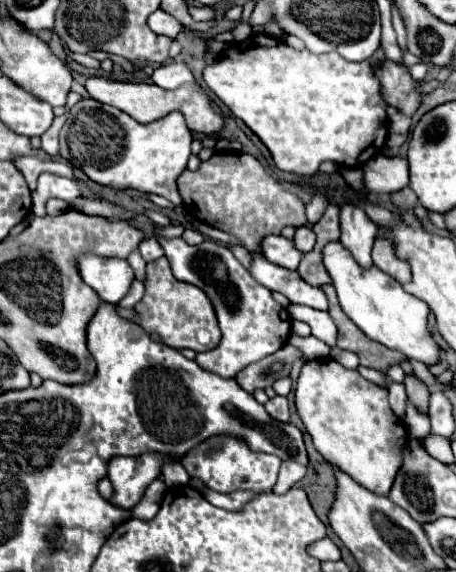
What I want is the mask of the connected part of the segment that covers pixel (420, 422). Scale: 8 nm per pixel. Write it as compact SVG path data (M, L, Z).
M407 402L407 416L405 416L403 422L405 422L407 432L411 436L415 436L415 438L425 438L429 434L429 426L431 426L429 424L429 416L417 412L415 406L409 404L409 402Z

